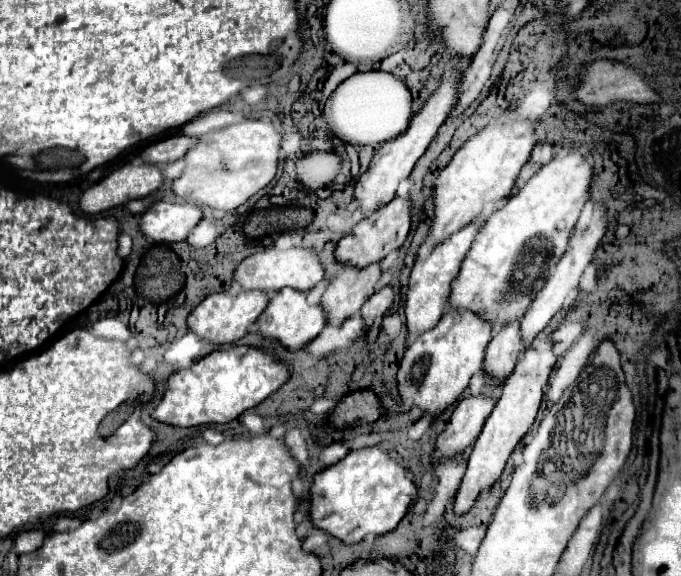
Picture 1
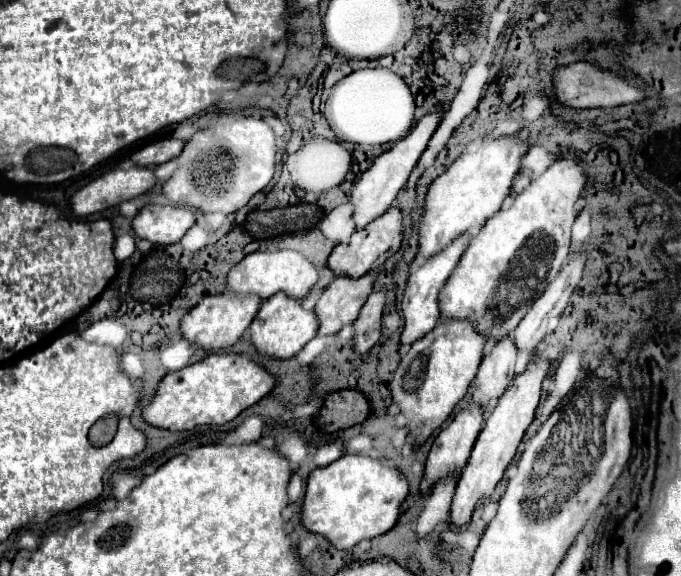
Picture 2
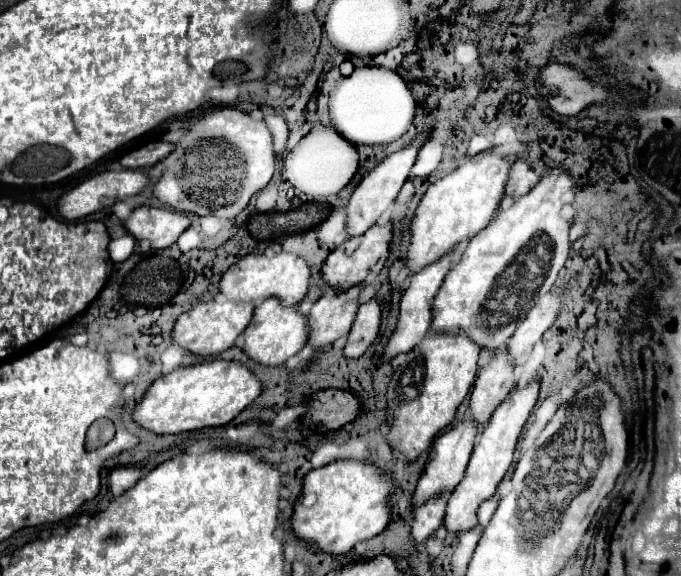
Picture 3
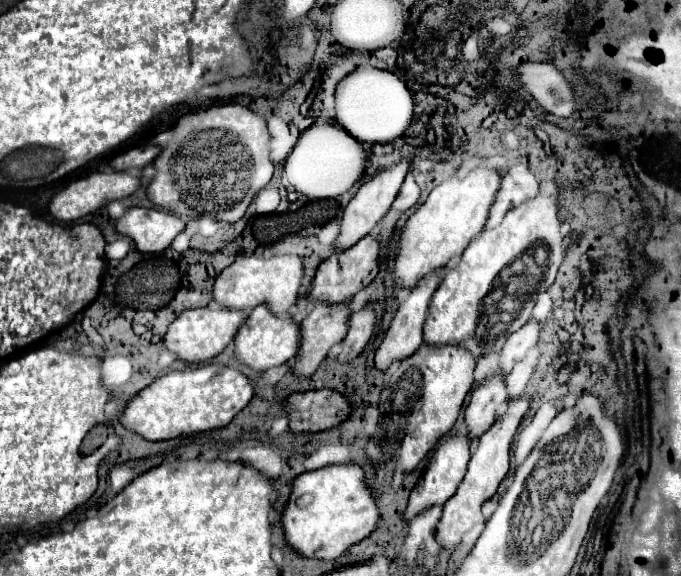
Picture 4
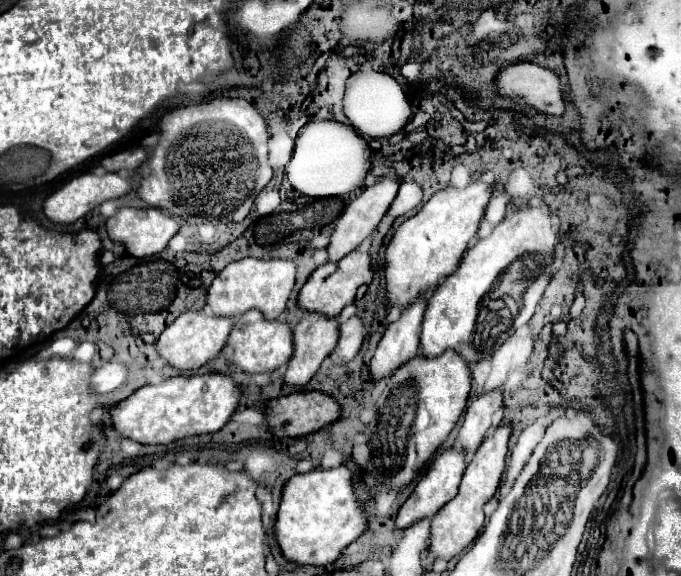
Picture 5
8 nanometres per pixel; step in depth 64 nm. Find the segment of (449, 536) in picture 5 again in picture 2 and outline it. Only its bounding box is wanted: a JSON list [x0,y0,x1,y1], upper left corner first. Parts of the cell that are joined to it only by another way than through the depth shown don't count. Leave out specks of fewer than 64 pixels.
[450,360,550,526]

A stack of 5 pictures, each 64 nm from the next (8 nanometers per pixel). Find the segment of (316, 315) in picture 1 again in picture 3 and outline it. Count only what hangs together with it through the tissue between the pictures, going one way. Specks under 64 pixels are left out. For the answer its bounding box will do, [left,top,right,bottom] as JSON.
[240,300,308,366]

